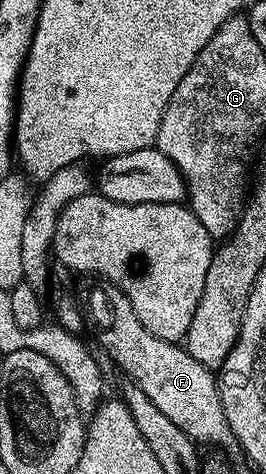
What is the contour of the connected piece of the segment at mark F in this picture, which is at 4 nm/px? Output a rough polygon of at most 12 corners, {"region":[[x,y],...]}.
{"region":[[118,287],[100,345],[198,446],[236,450],[214,372]]}

